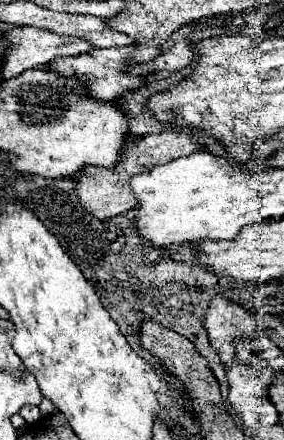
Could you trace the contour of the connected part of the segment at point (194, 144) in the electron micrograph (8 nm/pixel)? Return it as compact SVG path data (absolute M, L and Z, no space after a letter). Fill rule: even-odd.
M162 132L162 134L148 134L140 140L130 140L124 148L124 154L120 154L120 162L112 168L94 168L94 166L84 166L80 174L76 174L76 192L78 192L78 202L84 210L94 214L96 218L108 220L110 216L124 214L136 206L136 196L130 190L130 178L134 174L146 172L146 168L152 168L156 164L166 164L174 158L188 156L196 150L200 150L200 140L190 134L180 134L180 132Z

